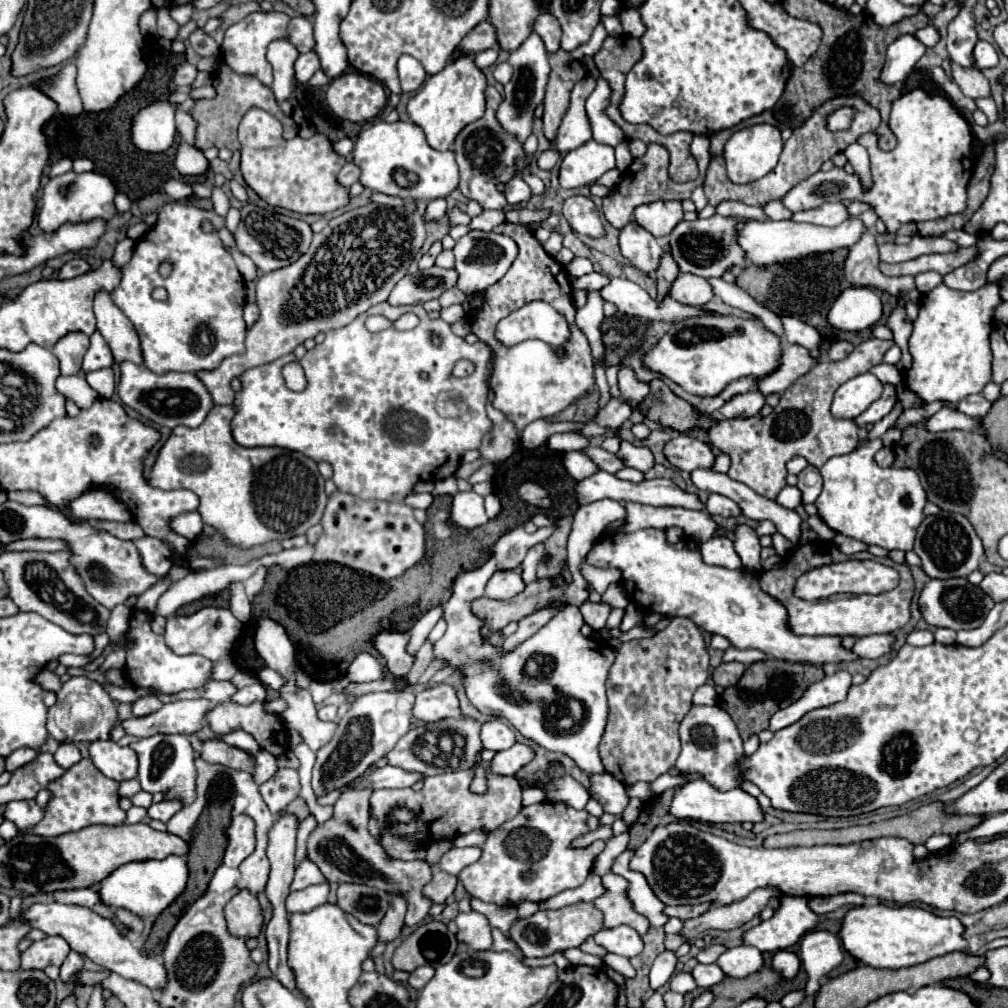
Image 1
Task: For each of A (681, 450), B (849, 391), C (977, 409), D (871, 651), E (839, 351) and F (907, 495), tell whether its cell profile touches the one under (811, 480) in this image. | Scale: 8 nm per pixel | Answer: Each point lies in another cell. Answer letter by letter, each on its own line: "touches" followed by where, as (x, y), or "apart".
A: apart
B: apart
C: apart
D: apart
E: apart
F: touches (822, 484)

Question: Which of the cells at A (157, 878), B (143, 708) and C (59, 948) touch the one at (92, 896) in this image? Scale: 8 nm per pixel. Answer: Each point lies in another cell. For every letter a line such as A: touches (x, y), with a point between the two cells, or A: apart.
A: touches (101, 901)
B: apart
C: apart

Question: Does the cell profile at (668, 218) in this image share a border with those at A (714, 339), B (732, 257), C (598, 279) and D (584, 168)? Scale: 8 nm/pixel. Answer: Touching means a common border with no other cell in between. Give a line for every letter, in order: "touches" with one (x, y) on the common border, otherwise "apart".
A: apart
B: touches (674, 227)
C: apart
D: apart

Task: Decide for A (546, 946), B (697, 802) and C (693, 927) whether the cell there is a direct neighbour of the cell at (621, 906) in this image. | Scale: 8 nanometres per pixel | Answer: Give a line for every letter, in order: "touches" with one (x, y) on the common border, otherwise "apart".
A: touches (600, 911)
B: apart
C: apart

